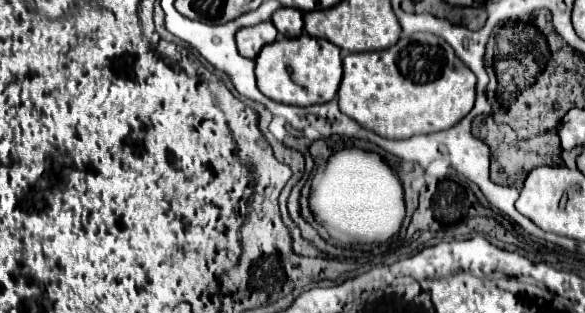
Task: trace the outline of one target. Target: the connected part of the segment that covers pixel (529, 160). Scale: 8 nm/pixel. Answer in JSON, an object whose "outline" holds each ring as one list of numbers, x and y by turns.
{"outline":[[478,116,472,122,472,134,490,146,490,150,492,150,490,180,500,186,514,186,520,190,532,168,536,168,536,166,562,166,562,160,560,160,562,148,560,148,560,138,556,132,546,132,540,136,532,136,528,140,516,140,514,130,510,126,496,124,490,116,486,116,486,118]]}

